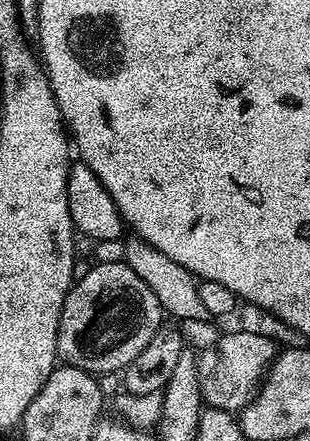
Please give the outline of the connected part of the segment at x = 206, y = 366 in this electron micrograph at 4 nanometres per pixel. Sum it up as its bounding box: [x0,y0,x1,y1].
[197,331,276,413]

